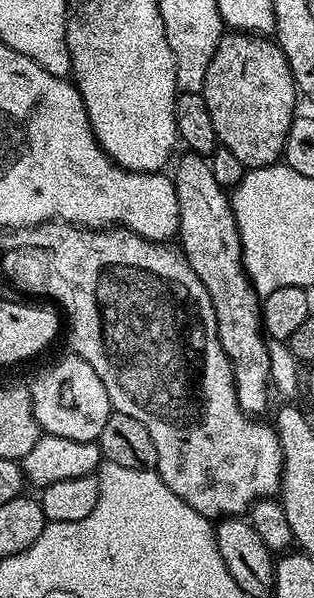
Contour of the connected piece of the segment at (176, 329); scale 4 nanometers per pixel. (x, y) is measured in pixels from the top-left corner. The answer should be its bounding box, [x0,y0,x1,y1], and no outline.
[27,221,285,519]

